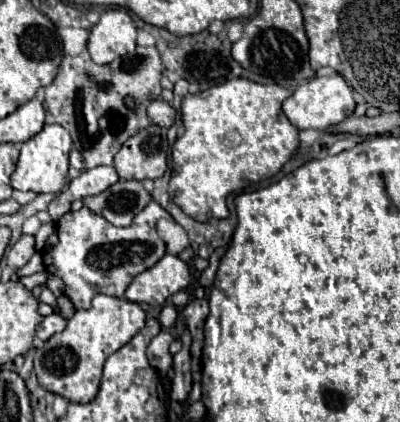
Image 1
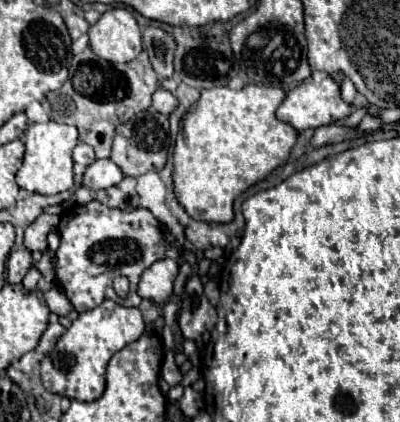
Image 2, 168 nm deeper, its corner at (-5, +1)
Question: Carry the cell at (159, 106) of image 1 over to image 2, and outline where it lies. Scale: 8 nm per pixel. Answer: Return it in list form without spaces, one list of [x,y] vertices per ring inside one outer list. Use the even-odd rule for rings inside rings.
[[[157,89],[157,91],[153,93],[153,107],[155,107],[159,113],[163,113],[163,115],[171,115],[171,113],[177,109],[177,99],[175,99],[169,91]]]

